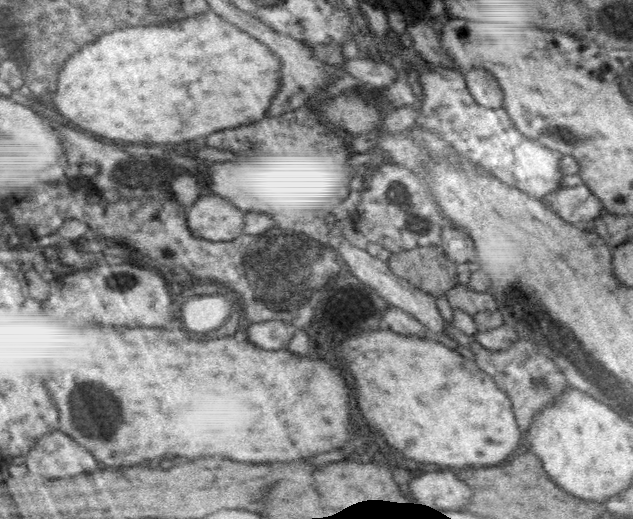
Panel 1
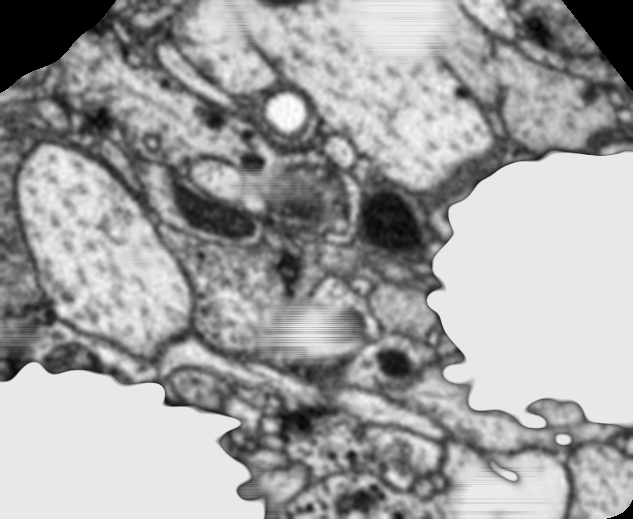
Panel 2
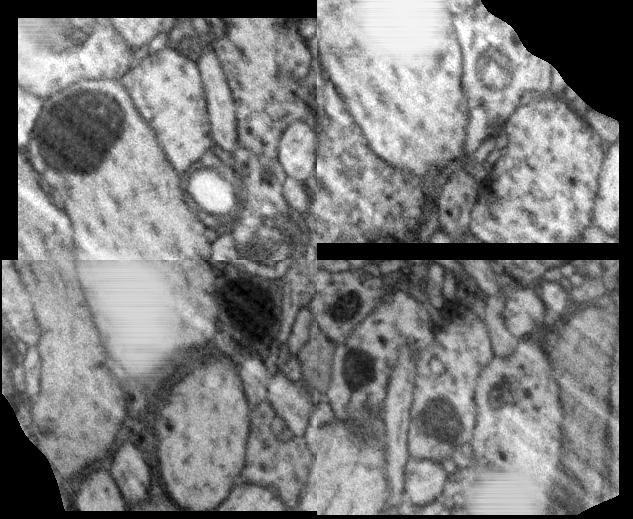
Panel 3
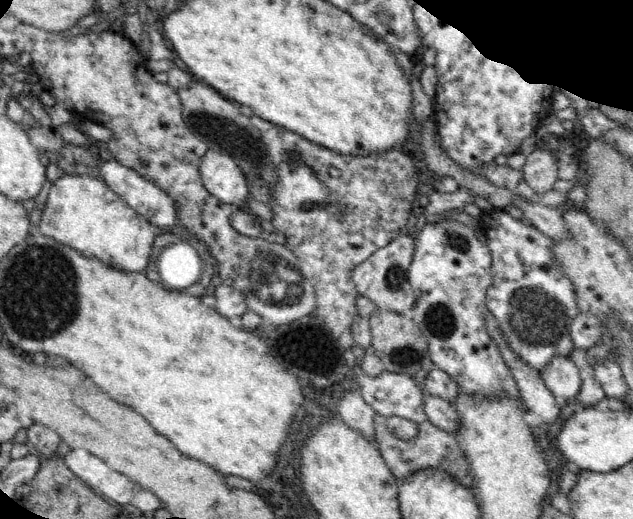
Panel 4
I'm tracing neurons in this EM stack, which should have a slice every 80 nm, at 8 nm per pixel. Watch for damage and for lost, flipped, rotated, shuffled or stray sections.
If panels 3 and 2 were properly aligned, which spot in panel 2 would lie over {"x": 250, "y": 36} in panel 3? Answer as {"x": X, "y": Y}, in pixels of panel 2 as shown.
{"x": 134, "y": 90}

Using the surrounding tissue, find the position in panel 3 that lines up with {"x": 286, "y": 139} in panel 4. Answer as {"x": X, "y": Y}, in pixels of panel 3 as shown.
{"x": 341, "y": 123}

